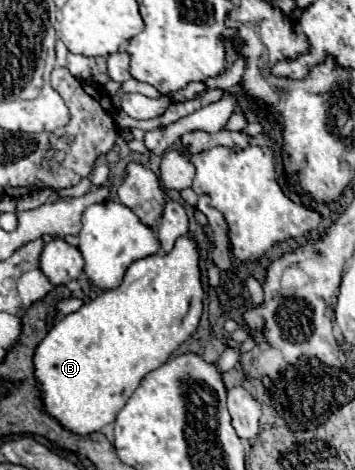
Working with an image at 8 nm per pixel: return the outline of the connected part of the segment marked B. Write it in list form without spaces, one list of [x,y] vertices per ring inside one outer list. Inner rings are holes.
[[[184,234],[176,240],[170,252],[158,252],[136,260],[116,290],[102,292],[78,312],[68,314],[54,324],[54,328],[38,344],[34,356],[36,380],[44,392],[44,408],[48,408],[50,416],[56,416],[64,428],[76,434],[98,432],[102,426],[114,422],[116,414],[140,386],[142,378],[160,368],[196,330],[202,316],[204,298],[198,262],[198,244],[190,234]]]

